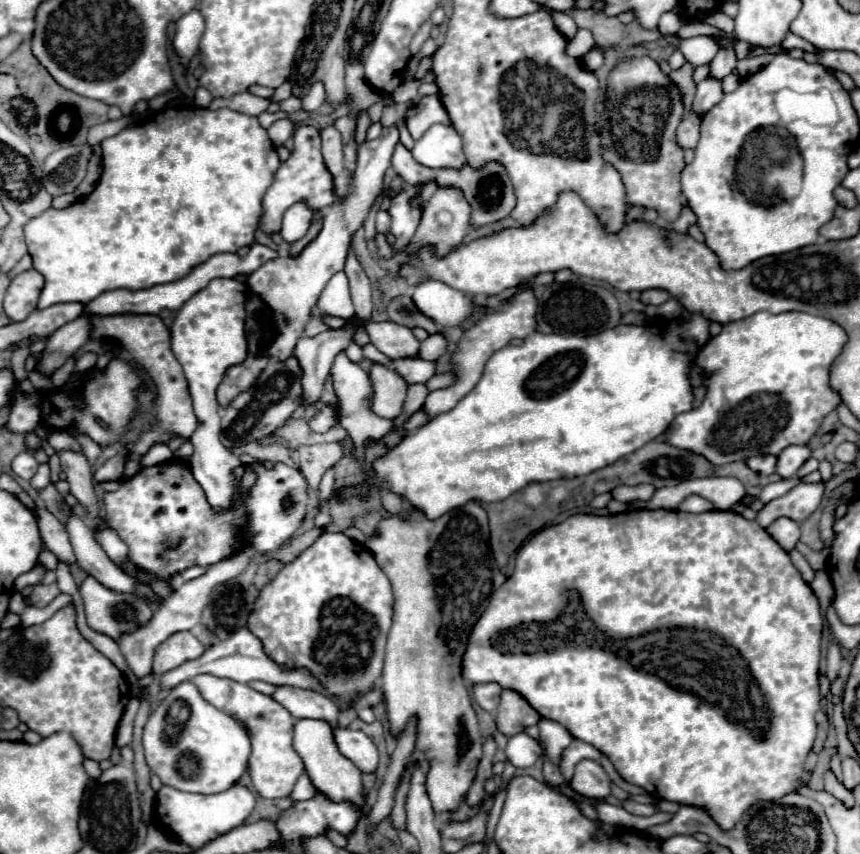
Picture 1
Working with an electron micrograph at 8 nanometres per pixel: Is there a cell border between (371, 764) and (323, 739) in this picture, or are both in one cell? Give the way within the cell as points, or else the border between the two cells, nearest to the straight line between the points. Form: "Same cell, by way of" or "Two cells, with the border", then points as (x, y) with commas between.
Two cells, with the border (334, 729), (333, 739), (337, 744), (339, 753), (349, 759), (350, 762), (353, 762), (357, 769), (360, 769), (362, 772)

